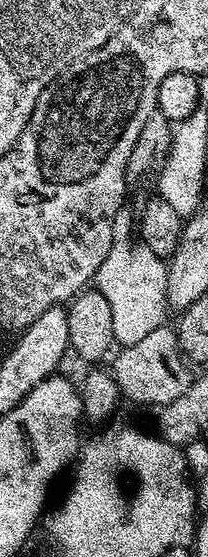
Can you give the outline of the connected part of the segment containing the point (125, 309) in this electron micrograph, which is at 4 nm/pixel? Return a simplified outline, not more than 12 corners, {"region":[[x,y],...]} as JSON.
{"region":[[115,245],[96,276],[115,344],[144,341],[167,310],[166,268]]}

